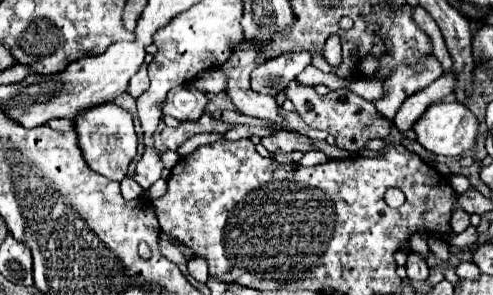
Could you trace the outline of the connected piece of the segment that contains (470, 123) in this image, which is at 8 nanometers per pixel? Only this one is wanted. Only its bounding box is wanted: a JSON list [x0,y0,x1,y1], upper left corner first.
[413,102,477,156]

